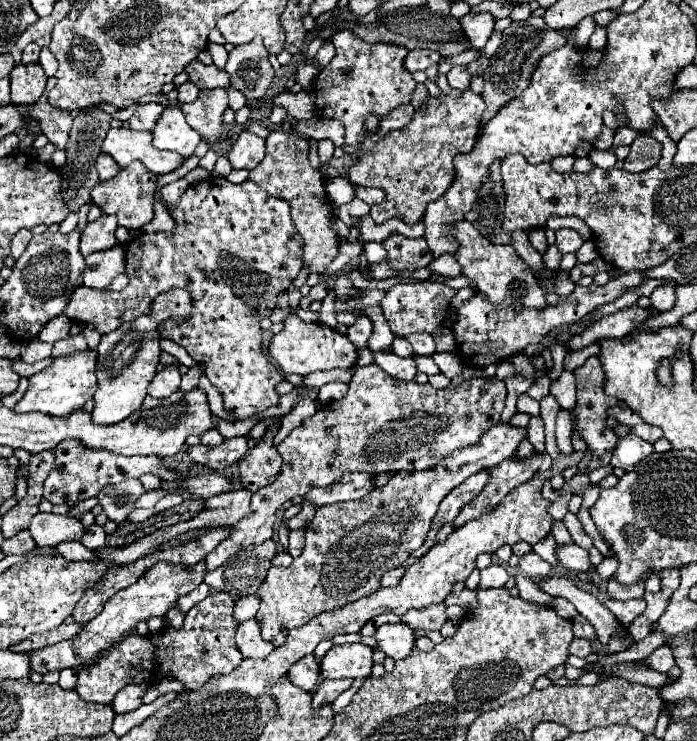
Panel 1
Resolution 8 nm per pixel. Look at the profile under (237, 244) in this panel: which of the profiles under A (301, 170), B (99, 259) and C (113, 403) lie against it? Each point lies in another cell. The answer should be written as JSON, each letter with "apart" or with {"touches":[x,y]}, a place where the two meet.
{"A":{"touches":[289,213]},"B":{"touches":[124,259]},"C":{"touches":[165,320]}}

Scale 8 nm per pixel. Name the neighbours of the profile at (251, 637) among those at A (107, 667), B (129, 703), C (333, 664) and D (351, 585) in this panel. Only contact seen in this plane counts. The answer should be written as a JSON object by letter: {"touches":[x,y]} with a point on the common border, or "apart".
{"A":{"touches":[236,643]},"B":"apart","C":"apart","D":{"touches":[261,634]}}

